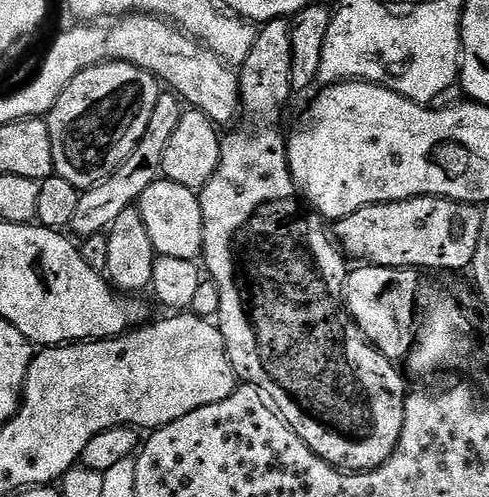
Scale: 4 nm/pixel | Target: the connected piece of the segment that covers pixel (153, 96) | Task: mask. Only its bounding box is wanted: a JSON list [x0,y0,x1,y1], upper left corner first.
[45,61,160,191]

